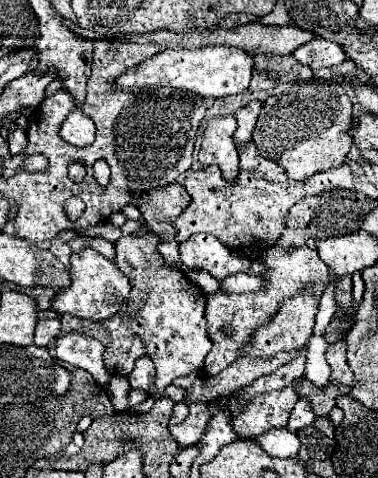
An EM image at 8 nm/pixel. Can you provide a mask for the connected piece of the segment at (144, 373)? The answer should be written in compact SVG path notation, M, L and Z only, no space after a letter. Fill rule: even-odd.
M143 355L141 359L137 359L135 369L131 371L131 375L127 379L133 389L149 391L151 387L155 387L155 365L153 365L151 357Z

